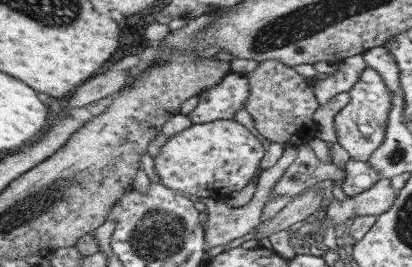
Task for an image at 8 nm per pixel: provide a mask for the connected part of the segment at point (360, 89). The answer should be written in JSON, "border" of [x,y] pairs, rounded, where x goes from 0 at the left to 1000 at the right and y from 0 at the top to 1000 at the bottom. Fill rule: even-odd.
{"border":[[[900,247],[881,262],[845,348],[852,378],[811,438],[813,498],[823,543],[847,569],[852,603],[891,607],[934,521],[944,419],[951,404],[951,348],[920,270]]]}

